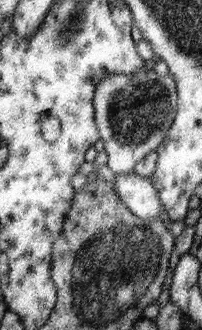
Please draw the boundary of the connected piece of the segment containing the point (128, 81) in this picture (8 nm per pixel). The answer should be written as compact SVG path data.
M149 64L128 75L107 76L98 85L94 106L100 139L108 155L107 165L120 176L133 172L148 153L155 152L163 144L178 111L178 89L172 75L160 76Z

